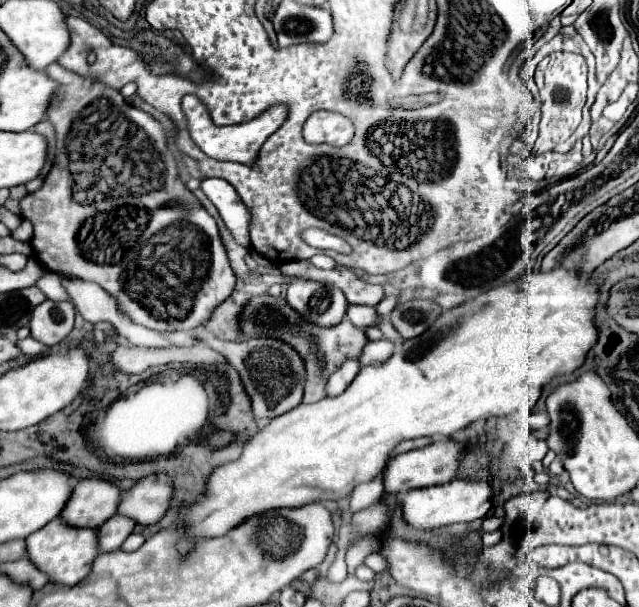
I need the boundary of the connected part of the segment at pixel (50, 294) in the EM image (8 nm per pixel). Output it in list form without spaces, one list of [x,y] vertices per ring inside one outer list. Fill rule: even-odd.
[[[46,273],[46,275],[40,277],[34,285],[38,285],[38,289],[42,289],[42,293],[44,293],[48,299],[54,299],[54,301],[72,301],[70,295],[66,293],[66,289],[62,287],[60,279],[58,279],[54,273]]]

